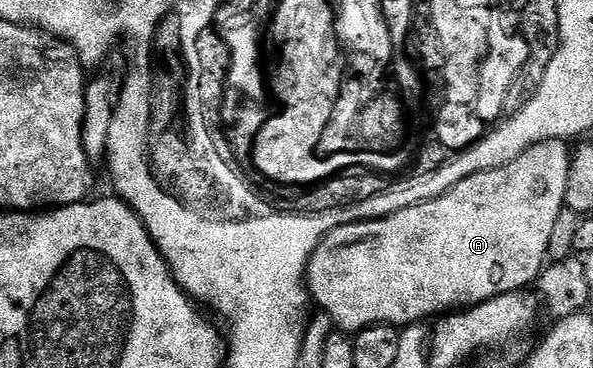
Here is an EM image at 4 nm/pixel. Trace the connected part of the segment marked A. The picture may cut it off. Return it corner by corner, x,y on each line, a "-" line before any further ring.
542,141
533,147
529,147
516,161
505,163
493,171
481,171
472,177
461,179
454,187
443,194
435,197
432,201
423,201
420,205
410,205
401,211
397,211
388,217
382,217
376,221
358,221
345,227
337,227
329,235
323,237
323,242
313,251
311,262
307,264
307,287
311,295
312,302
318,306
322,312
332,317
332,323
336,330
347,335
360,333
363,329
368,329
371,325
393,325
396,327
406,327
412,323
422,322
423,317
430,313
443,315
448,311
458,310
460,307
470,307
480,305
482,301
488,301
494,297
500,297
506,293
518,293
526,290
527,285
536,280
545,268
548,260
547,248
549,247
549,235
553,232
553,223
557,220
557,215
565,208
567,200
565,191
567,190
567,179
571,170
572,150
567,149
568,142

